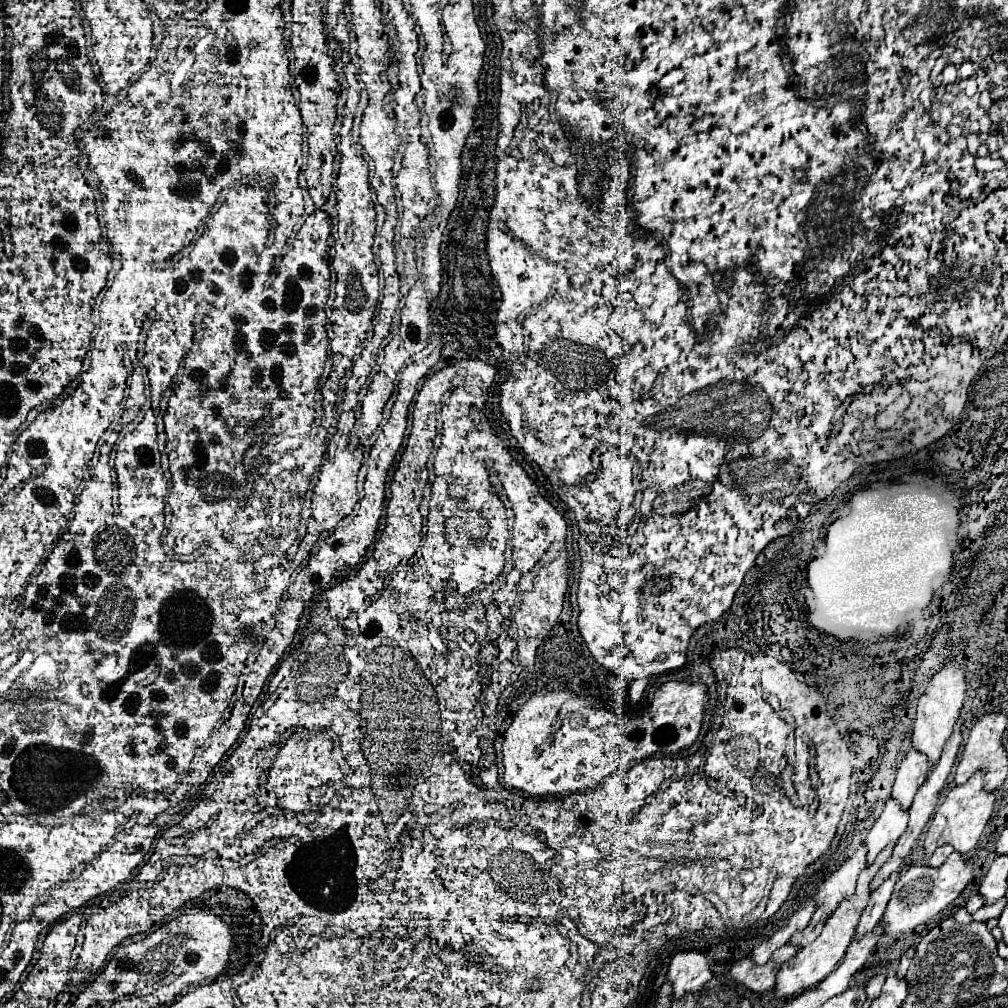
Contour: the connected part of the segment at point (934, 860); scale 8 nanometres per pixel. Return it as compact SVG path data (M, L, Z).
M942 846L942 848L938 848L938 850L932 854L932 858L928 860L928 864L930 864L930 866L942 866L952 852L954 852L952 846Z

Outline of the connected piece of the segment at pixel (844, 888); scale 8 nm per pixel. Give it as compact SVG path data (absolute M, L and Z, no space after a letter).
M864 843L864 864L862 866L858 866L860 856L856 852L856 856L840 872L831 874L824 880L816 894L816 912L810 920L810 924L818 924L824 916L830 916L842 900L852 896L859 873L866 864L867 851L867 846Z

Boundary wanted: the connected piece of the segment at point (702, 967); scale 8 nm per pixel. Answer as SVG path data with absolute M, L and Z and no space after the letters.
M676 954L666 978L674 984L674 1000L678 1000L684 996L684 992L700 990L712 978L712 972L702 954Z

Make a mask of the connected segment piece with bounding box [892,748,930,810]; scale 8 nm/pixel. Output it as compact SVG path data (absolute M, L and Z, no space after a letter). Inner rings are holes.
M910 748L910 752L906 754L906 758L902 760L902 764L898 768L896 782L894 782L894 788L892 788L892 798L904 810L908 810L912 806L914 794L918 792L918 788L926 780L928 768L930 768L928 758L924 754L918 754L914 748Z

